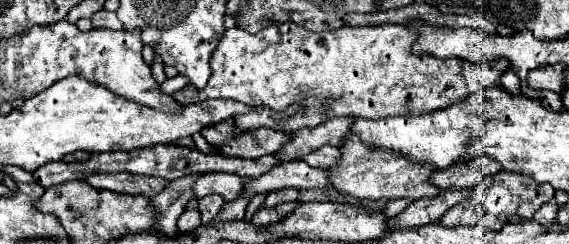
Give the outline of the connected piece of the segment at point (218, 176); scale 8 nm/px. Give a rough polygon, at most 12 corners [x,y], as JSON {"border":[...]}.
{"border":[[223,172],[203,174],[195,198],[219,194],[227,202],[243,194],[249,178]]}

